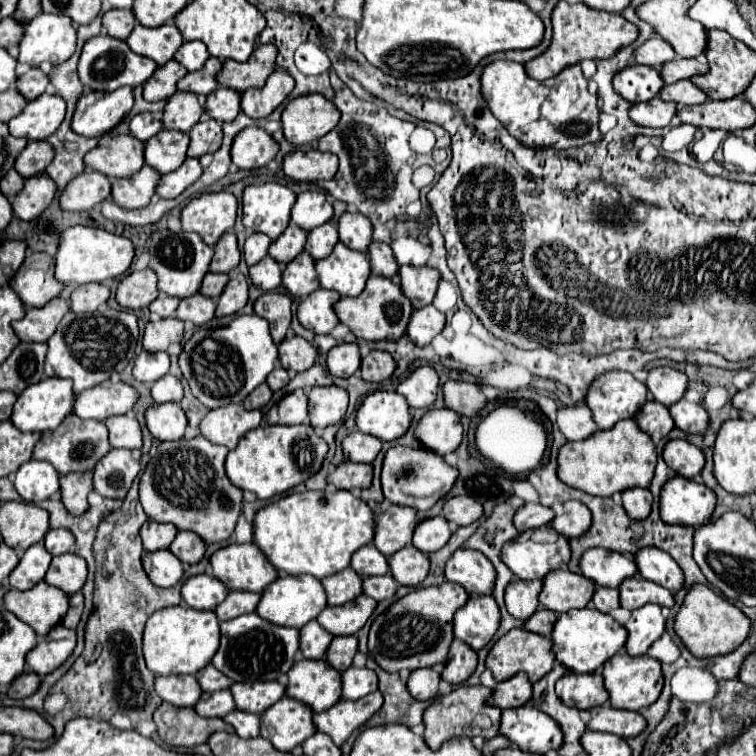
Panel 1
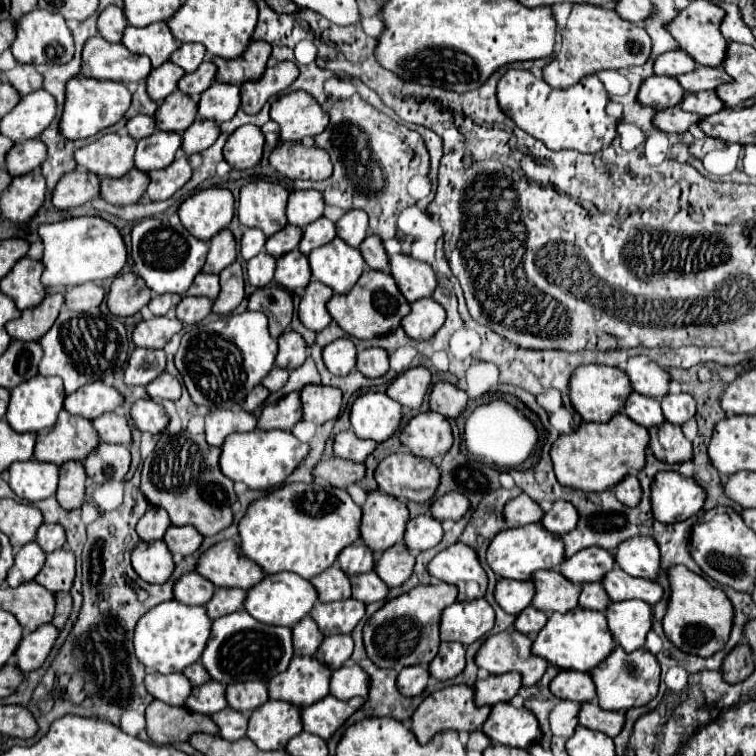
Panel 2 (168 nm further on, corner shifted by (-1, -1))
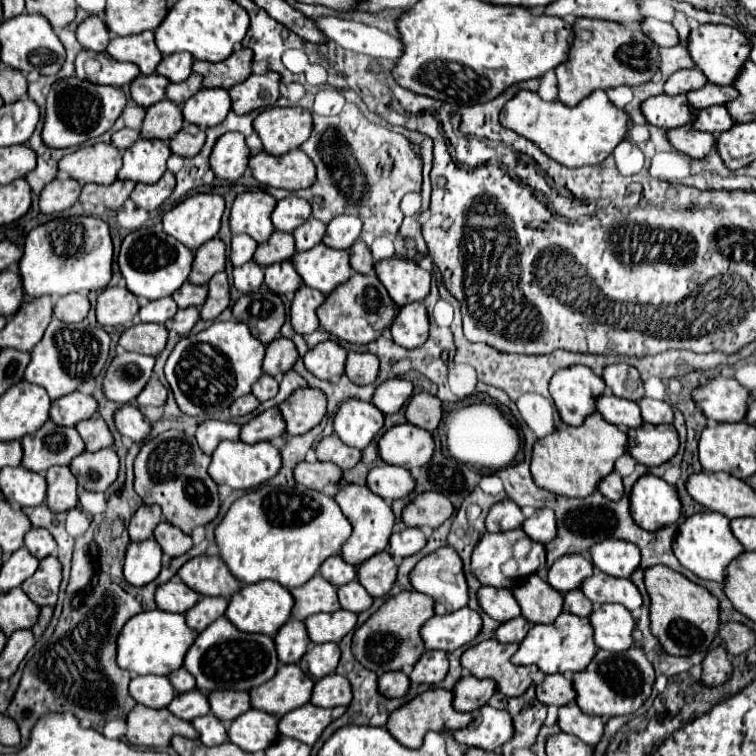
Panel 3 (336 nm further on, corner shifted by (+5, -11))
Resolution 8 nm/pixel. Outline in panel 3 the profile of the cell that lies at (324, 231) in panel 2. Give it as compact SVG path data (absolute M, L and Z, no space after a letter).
M309 217L301 227L297 227L293 231L297 251L301 253L301 251L307 251L307 249L315 247L317 243L321 243L323 241L323 235L325 235L325 229L327 229L325 223L321 223L315 217Z

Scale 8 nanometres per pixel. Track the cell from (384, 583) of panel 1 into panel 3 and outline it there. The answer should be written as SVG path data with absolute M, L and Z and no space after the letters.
M359 581L341 585L337 589L337 593L339 593L341 609L345 609L345 611L361 613L361 611L367 611L371 607L371 603L373 603L373 597L365 591L365 587L361 587Z

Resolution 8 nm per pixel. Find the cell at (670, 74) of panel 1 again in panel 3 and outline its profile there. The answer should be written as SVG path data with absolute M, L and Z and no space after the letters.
M707 83L705 87L701 87L697 91L689 91L687 99L695 109L705 109L711 105L725 105L727 101L733 101L737 95L739 95L737 89L731 85L719 87L719 85Z

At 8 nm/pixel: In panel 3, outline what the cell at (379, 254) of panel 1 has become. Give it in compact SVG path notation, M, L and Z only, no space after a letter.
M355 241L353 247L349 249L349 255L351 255L351 267L353 267L353 271L363 273L363 275L373 271L375 261L373 261L373 257L371 257L369 247L367 247L363 241Z

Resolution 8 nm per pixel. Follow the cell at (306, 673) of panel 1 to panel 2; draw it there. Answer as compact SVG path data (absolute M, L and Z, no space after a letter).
M293 657L289 667L267 683L269 699L305 707L329 695L329 679L331 671L315 657Z

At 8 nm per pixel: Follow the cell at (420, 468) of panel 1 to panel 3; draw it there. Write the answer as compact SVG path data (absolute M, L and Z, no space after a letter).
M379 465L367 475L367 487L389 503L411 495L415 485L417 483L413 475L407 469L395 465Z

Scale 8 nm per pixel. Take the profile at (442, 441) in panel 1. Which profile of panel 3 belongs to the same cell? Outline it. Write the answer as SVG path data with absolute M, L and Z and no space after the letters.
M411 423L391 427L379 441L379 455L389 465L417 469L429 463L435 451L433 435Z

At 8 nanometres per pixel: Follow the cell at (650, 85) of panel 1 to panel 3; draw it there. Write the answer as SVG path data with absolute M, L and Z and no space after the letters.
M685 95L649 97L649 99L645 99L645 103L641 103L641 111L643 111L647 123L663 127L663 129L681 127L681 125L693 123L693 119L695 119L695 109L689 107Z

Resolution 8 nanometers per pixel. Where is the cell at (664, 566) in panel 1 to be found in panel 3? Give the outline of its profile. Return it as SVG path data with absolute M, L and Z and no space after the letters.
M607 539L589 549L593 565L613 577L631 577L641 563L641 551L621 539Z

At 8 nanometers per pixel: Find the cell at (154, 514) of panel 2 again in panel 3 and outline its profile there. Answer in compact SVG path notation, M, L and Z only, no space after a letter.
M141 505L137 509L137 515L133 515L131 525L129 525L129 537L131 541L145 541L153 537L153 531L161 523L161 509L159 507L149 507Z

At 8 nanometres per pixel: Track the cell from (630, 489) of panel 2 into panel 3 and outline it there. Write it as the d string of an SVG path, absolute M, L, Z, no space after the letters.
M613 471L611 475L607 475L597 489L599 489L599 493L605 495L609 501L619 501L619 499L625 495L625 489L623 489L623 483L621 483L621 477L619 477L617 471Z

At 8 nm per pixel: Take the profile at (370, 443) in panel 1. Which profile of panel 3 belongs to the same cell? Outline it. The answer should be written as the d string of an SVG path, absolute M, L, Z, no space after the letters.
M337 435L323 437L323 439L319 441L315 453L317 453L317 459L319 459L319 461L335 463L335 465L341 467L343 471L355 467L355 465L361 461L361 451L357 451L357 449L341 443L341 439L337 439Z

